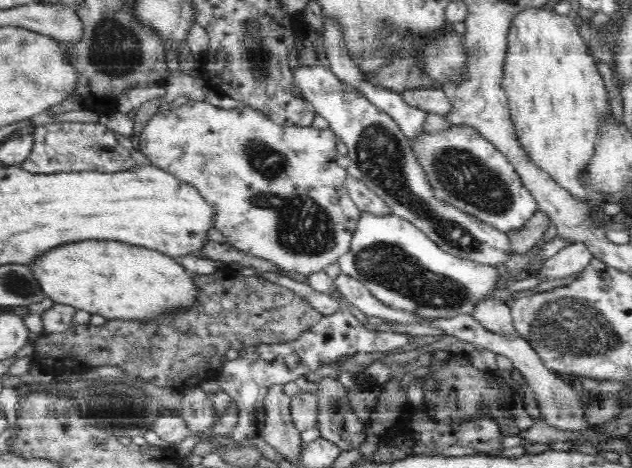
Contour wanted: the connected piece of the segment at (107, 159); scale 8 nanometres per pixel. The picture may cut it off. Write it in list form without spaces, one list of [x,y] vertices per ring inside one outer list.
[[[52,123],[32,127],[34,147],[20,168],[39,175],[75,174],[97,171],[105,174],[137,167],[127,148],[119,144],[115,132],[100,123]]]

